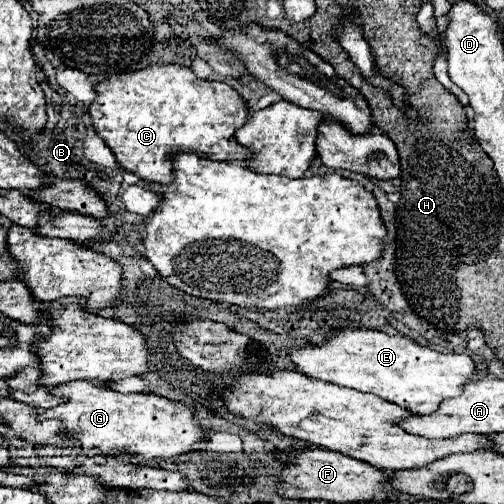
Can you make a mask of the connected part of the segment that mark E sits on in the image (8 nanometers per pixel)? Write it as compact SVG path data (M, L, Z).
M368 328L332 330L322 344L292 348L290 360L308 378L360 392L372 392L414 414L430 414L442 400L460 396L464 384L476 374L476 366L468 354L436 352L412 342L406 336L388 336L380 330Z

